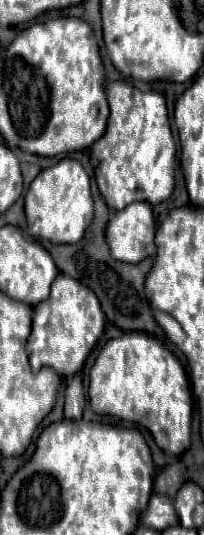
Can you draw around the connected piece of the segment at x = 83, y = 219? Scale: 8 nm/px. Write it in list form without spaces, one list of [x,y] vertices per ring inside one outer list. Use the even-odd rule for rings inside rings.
[[[64,158],[58,164],[42,170],[26,192],[26,218],[28,234],[52,244],[74,244],[78,242],[94,218],[92,194],[88,194],[90,176],[82,164],[74,158]]]

